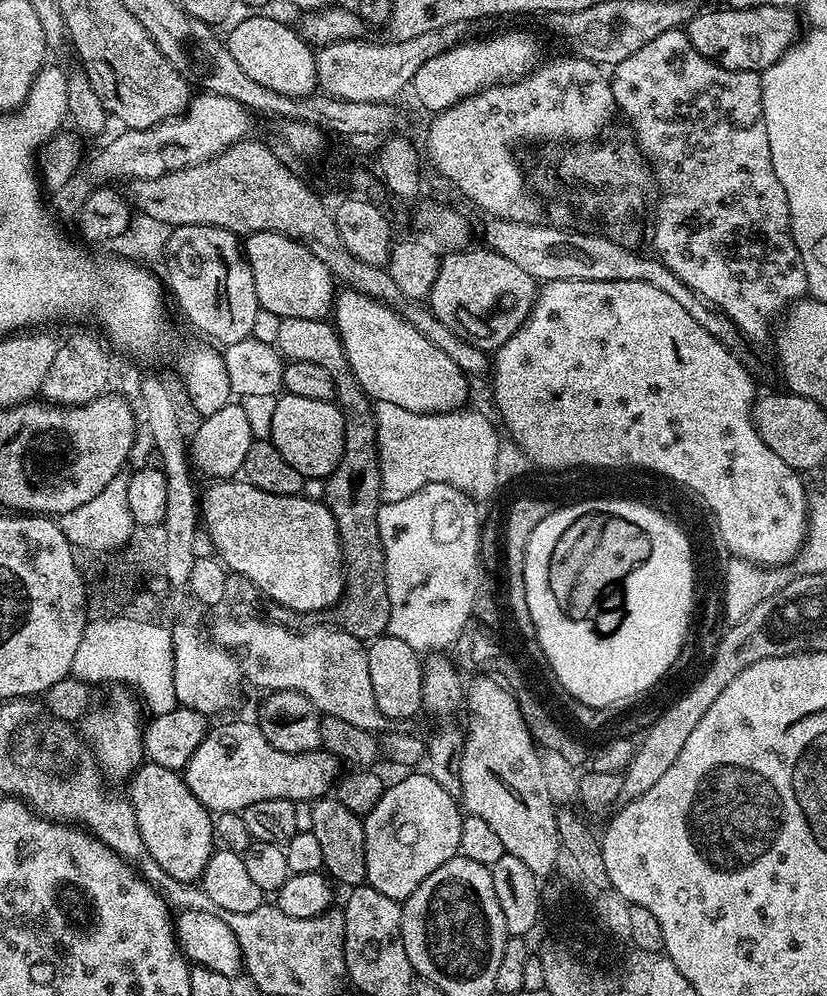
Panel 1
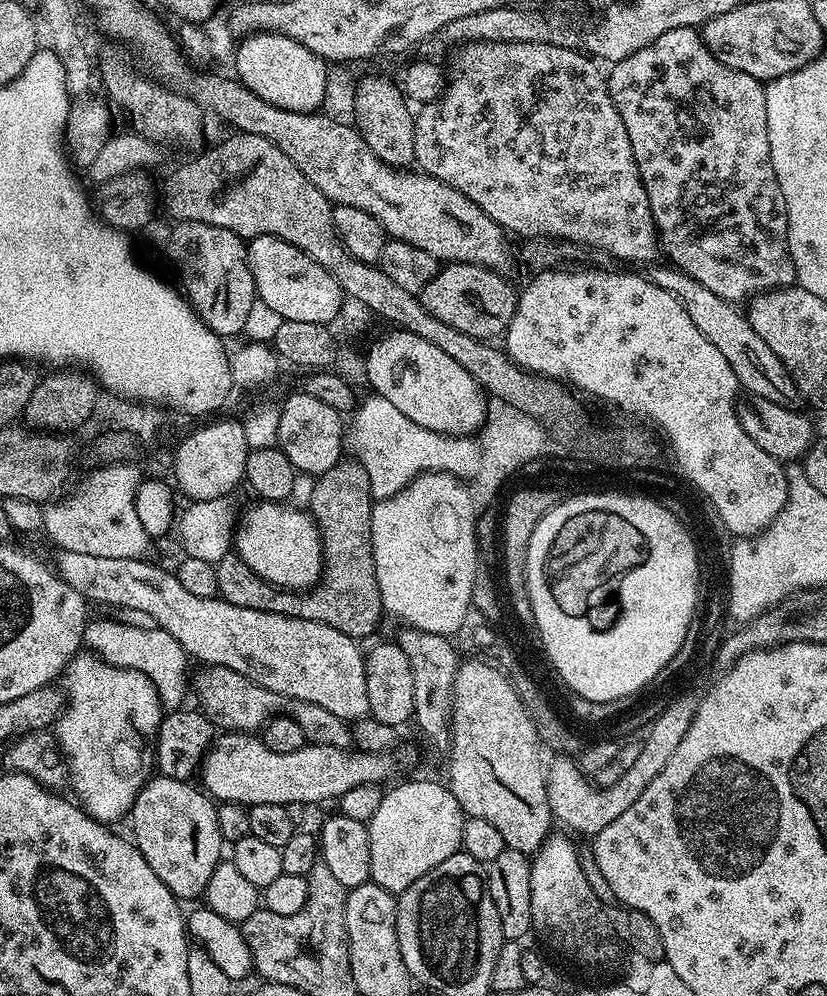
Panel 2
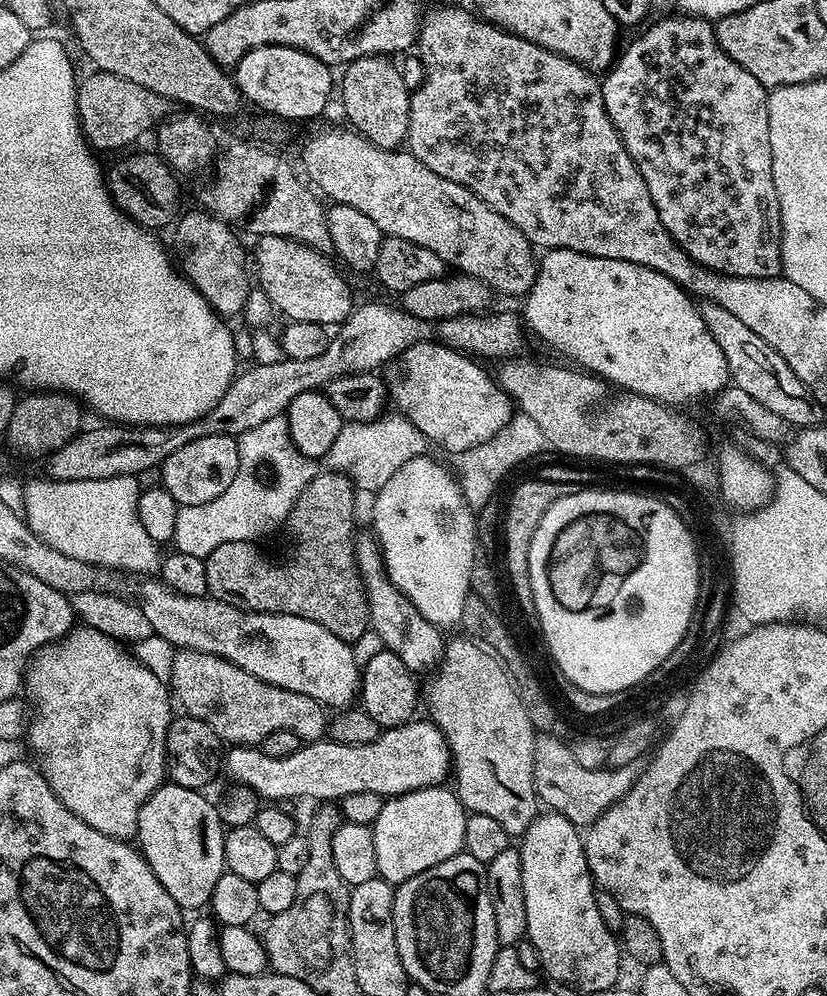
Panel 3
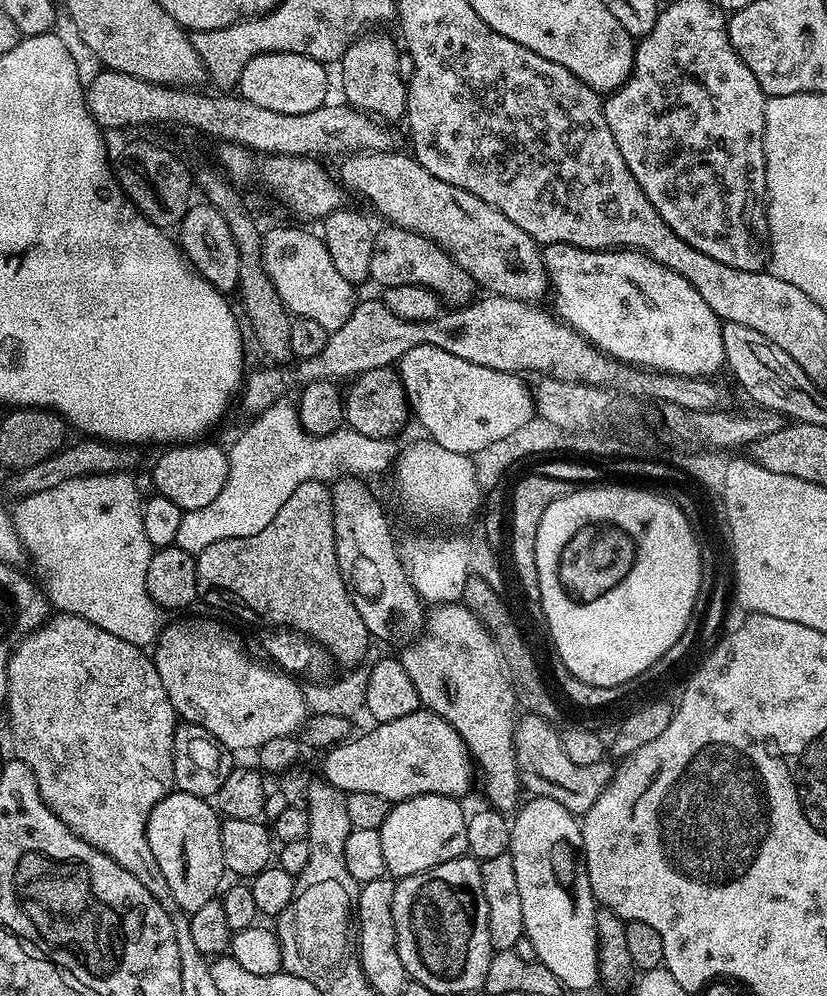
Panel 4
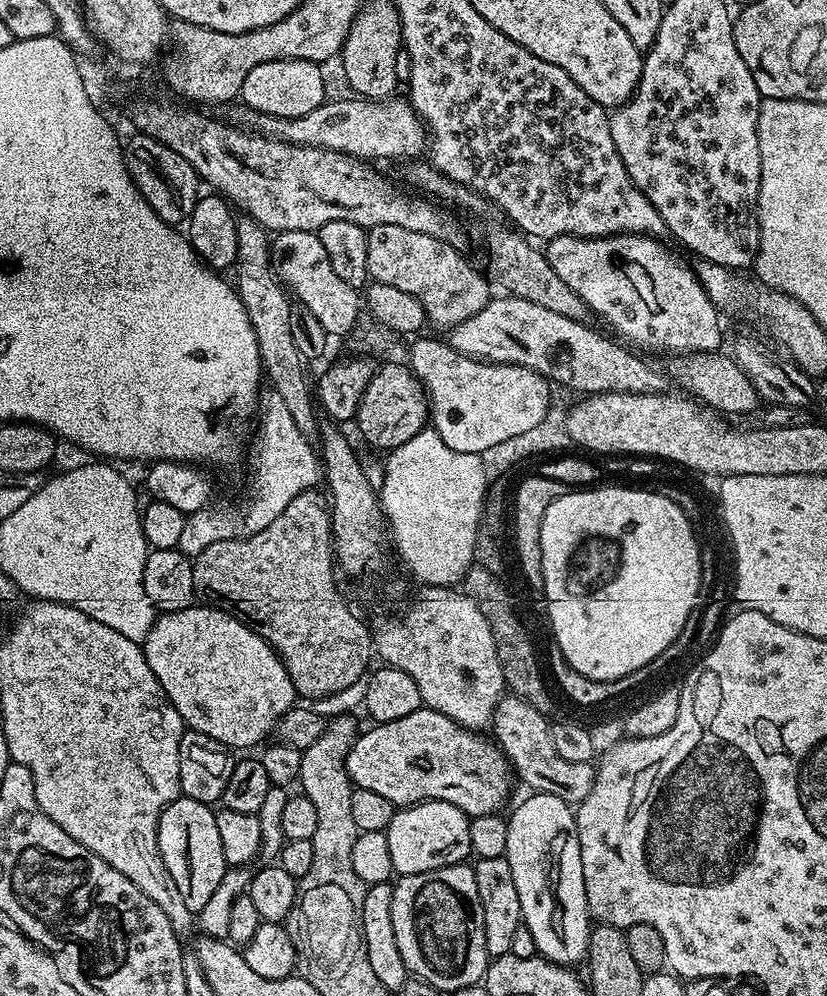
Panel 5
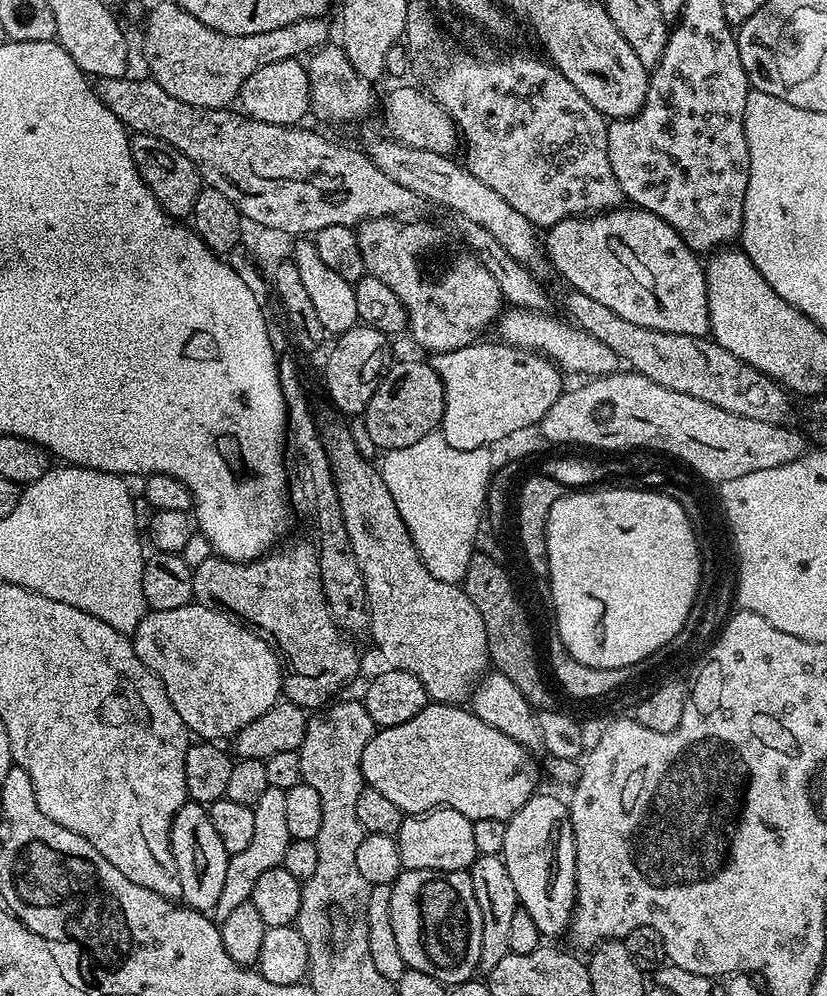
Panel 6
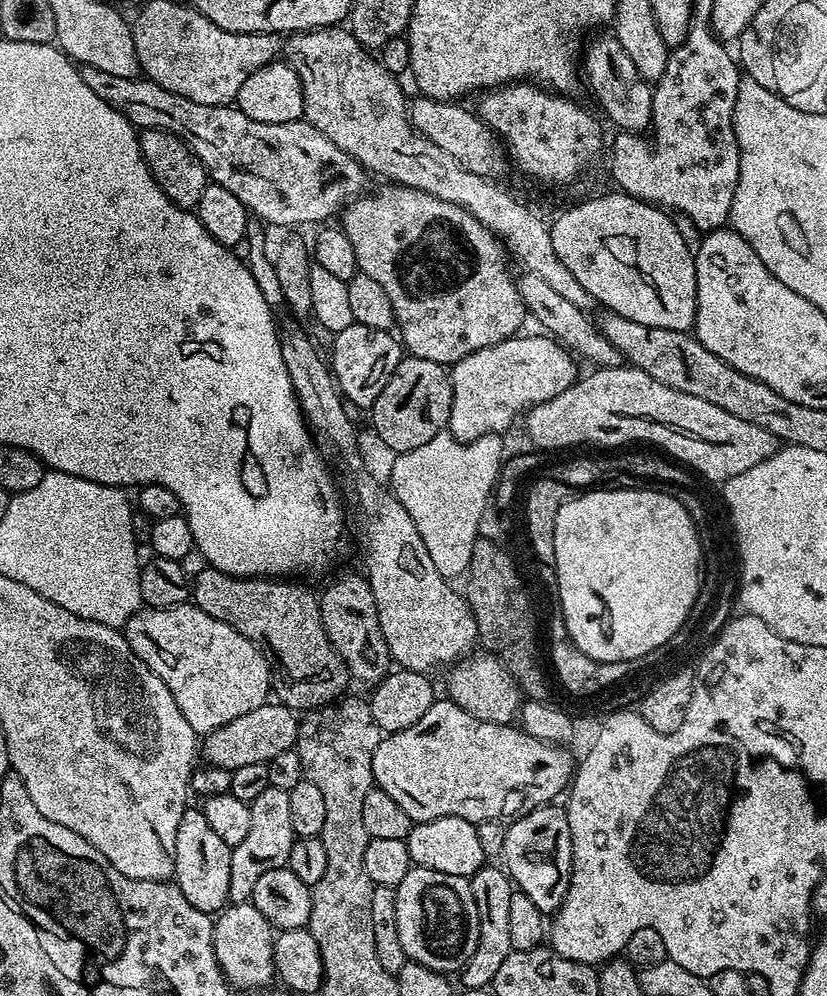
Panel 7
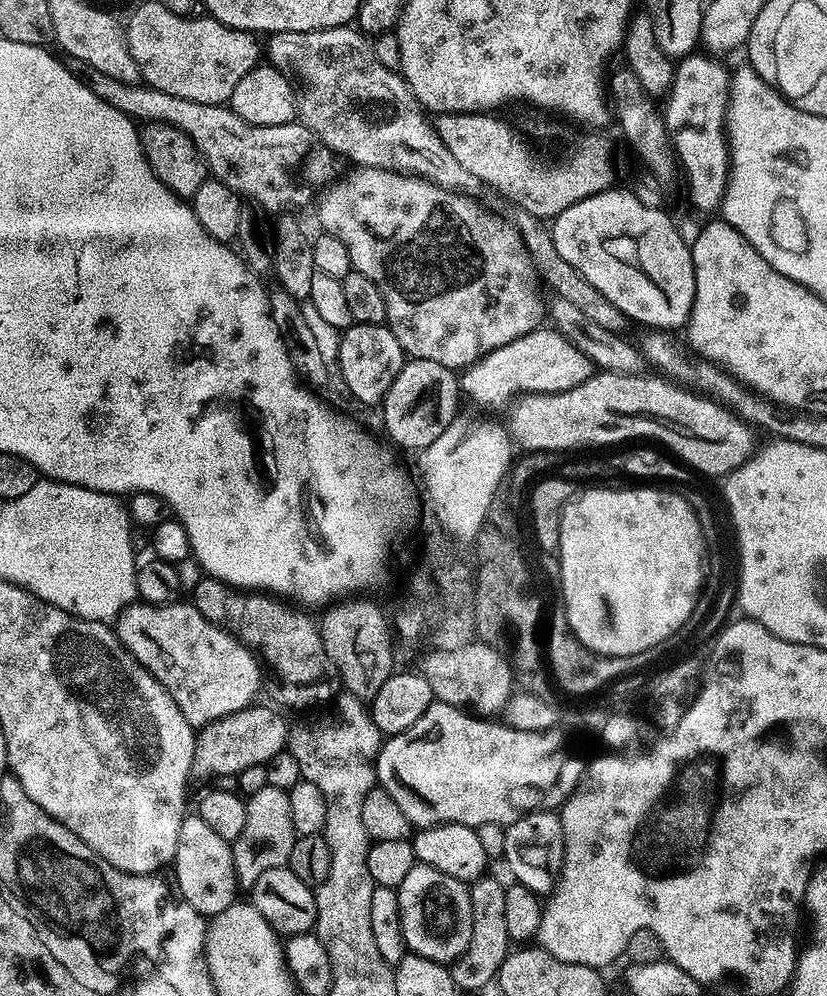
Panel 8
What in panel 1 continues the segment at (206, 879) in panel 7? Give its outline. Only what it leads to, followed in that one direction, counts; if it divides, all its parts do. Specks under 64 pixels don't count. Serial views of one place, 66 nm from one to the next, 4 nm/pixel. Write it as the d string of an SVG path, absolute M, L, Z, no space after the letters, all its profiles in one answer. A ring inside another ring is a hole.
M151 762L141 763L140 767L132 773L127 781L126 795L132 801L134 818L136 819L136 832L140 841L144 843L147 859L153 860L164 871L163 875L169 880L177 880L183 884L192 884L201 879L204 863L214 851L212 838L212 816L207 808L203 808L194 794L184 782L184 777L174 770L166 770L166 766L158 766Z

